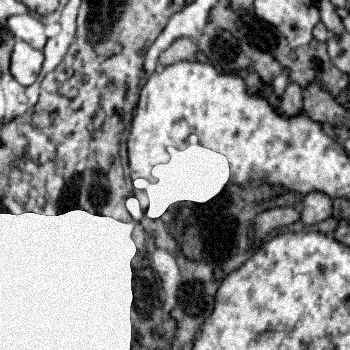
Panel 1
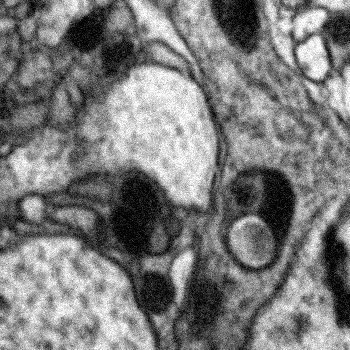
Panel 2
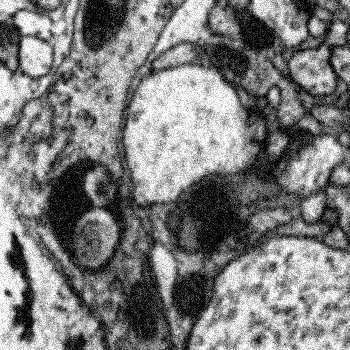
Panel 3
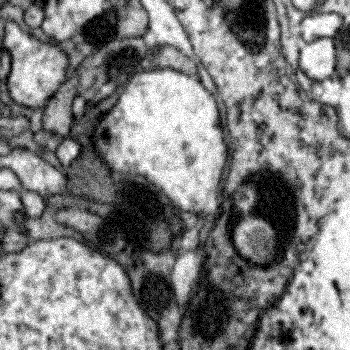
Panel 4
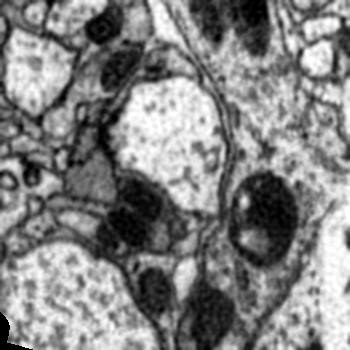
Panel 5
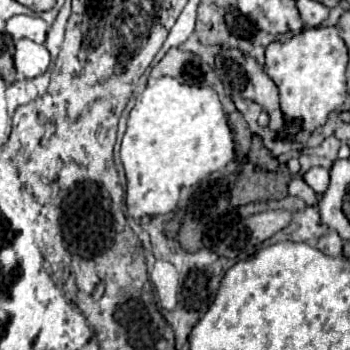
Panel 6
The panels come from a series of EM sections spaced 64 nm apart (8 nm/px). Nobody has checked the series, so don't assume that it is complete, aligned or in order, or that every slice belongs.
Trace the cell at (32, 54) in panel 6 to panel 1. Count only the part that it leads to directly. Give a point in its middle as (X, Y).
(27, 61)

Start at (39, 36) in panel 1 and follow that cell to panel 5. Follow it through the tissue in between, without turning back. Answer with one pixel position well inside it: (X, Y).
(315, 27)

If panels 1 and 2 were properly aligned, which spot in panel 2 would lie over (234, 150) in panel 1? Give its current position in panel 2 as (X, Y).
(119, 143)

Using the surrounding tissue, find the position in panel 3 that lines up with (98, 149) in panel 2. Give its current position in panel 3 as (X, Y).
(255, 150)

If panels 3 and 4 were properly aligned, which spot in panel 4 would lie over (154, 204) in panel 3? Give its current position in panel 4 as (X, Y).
(195, 211)

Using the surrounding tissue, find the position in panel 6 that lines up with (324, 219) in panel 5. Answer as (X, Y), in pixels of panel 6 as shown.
(25, 219)

